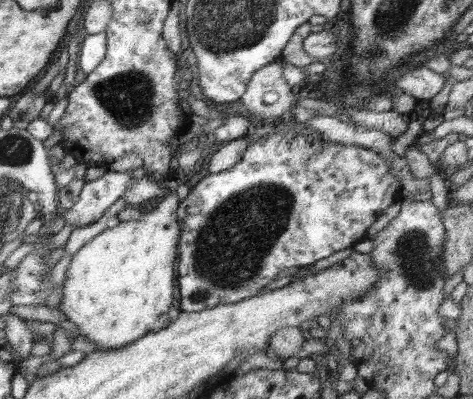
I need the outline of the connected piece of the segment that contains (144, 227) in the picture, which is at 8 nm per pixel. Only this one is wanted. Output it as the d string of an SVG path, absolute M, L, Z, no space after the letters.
M172 192L144 210L139 220L113 221L72 255L73 260L63 282L63 297L59 307L66 320L76 324L78 335L84 335L94 342L97 351L117 349L135 342L135 339L150 333L159 324L159 316L167 313L173 306L173 292L177 290L177 244L181 232L177 215L179 204L178 194Z

